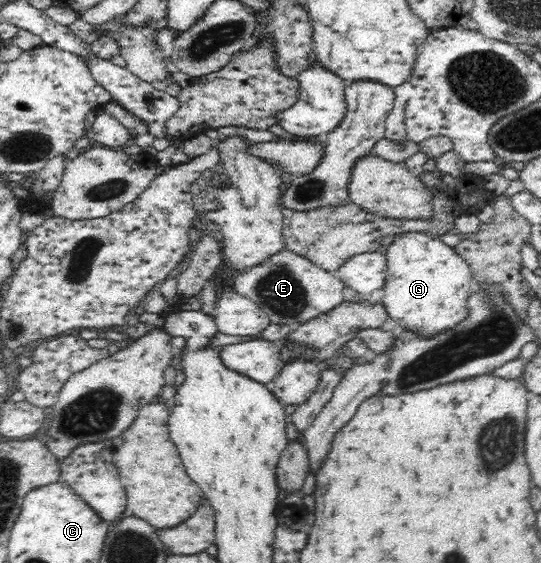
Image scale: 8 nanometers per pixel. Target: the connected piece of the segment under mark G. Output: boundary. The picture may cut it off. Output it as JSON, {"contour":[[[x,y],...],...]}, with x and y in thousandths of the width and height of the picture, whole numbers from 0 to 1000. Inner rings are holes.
{"contour":[[[750,412],[710,442],[715,492],[706,540],[717,563],[784,600],[841,583],[865,563],[863,535],[878,510],[869,472],[804,417]]]}

